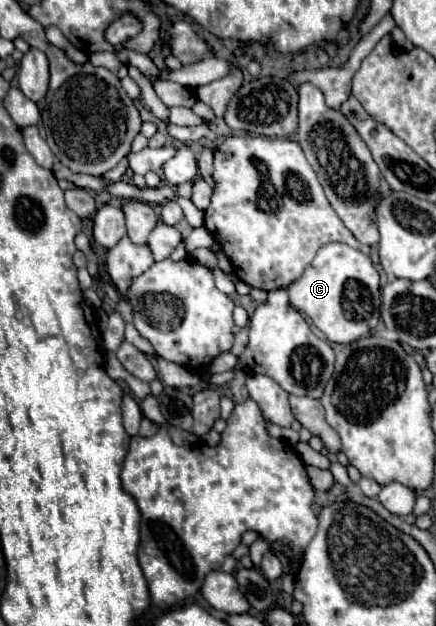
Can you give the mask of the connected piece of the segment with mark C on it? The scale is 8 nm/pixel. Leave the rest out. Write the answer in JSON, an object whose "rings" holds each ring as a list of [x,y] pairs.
{"rings":[[[344,243],[324,245],[302,277],[288,285],[290,305],[308,315],[312,323],[334,343],[350,343],[370,335],[380,319],[378,271],[370,257]]]}

